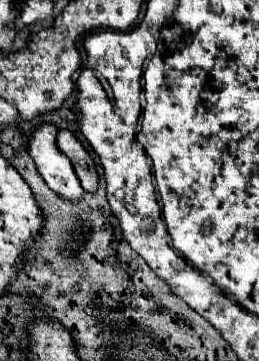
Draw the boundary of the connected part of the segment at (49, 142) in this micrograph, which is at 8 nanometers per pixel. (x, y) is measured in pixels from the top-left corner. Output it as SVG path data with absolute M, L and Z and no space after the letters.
M43 122L27 136L27 152L37 164L37 172L53 192L67 200L79 200L85 190L81 188L69 158L65 158L65 154L61 154L55 146L55 136L57 126L51 122Z

